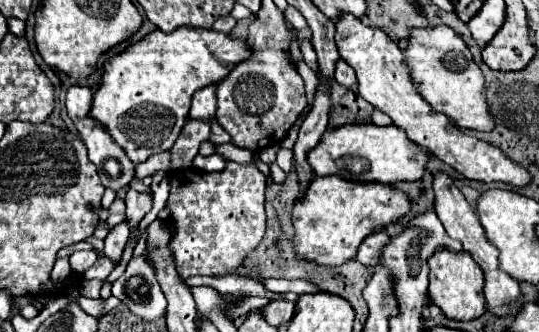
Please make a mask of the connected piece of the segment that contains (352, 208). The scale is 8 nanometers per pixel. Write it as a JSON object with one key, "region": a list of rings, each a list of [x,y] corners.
{"region":[[[333,175],[315,177],[305,191],[305,199],[293,203],[293,249],[303,261],[315,261],[319,265],[343,265],[353,259],[359,243],[391,221],[409,213],[407,195],[381,183],[347,181]]]}

